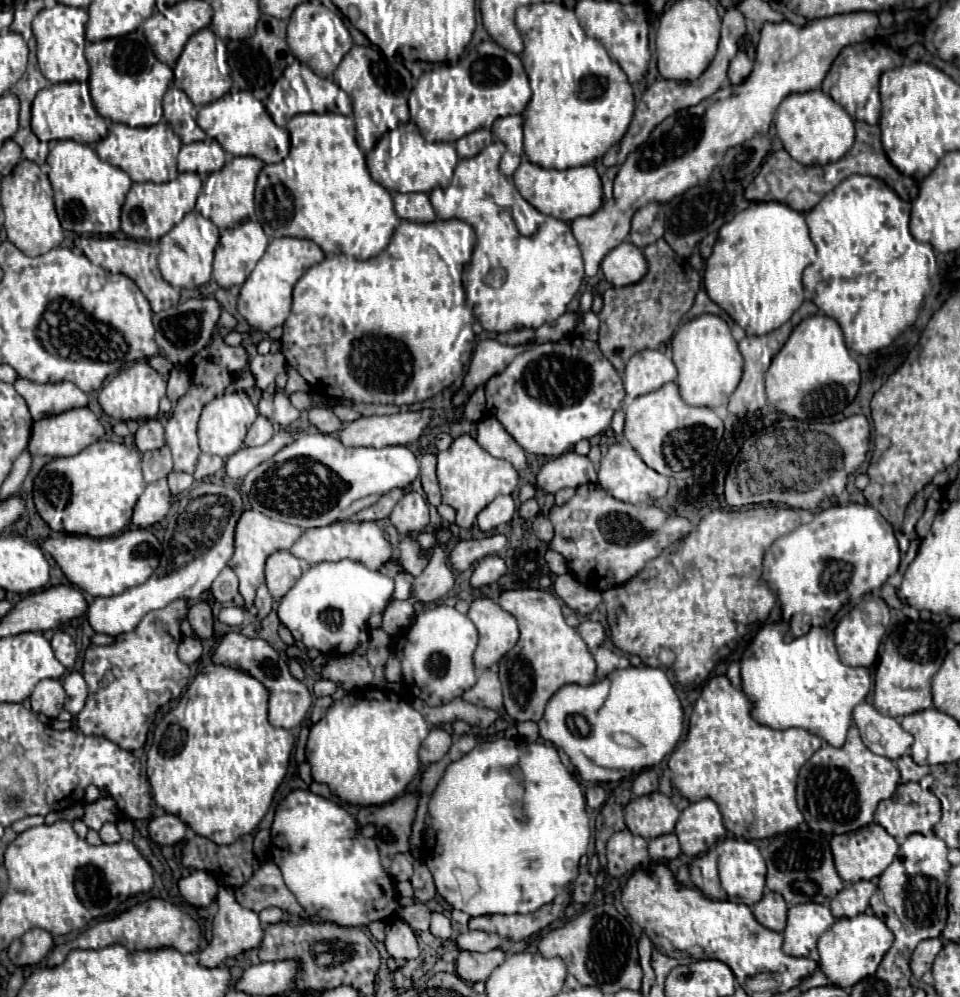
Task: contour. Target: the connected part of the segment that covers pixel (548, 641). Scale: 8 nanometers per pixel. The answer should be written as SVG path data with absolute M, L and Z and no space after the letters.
M504 590L498 604L510 612L520 628L518 644L500 660L504 708L516 720L538 722L550 696L564 684L588 686L596 680L596 662L576 628L564 622L560 600L546 590Z

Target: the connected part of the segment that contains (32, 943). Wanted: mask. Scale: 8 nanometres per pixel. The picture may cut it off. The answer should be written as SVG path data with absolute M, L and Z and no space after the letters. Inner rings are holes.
M32 928L10 944L8 956L16 966L34 966L52 950L52 944L54 942L50 932L42 928Z

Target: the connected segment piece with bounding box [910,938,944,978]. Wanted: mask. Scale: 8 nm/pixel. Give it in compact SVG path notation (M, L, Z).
M932 938L932 940L922 940L916 946L916 950L912 954L912 962L910 962L912 972L914 972L916 978L920 978L924 972L928 972L932 968L932 962L934 962L936 954L940 952L942 944L944 942L940 938Z

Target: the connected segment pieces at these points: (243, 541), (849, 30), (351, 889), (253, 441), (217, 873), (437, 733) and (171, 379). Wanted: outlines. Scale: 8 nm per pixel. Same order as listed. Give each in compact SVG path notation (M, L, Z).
M246 510L236 526L236 552L230 560L230 566L234 568L234 572L240 578L240 594L244 596L244 608L248 610L254 602L256 596L256 588L264 582L264 562L270 554L282 550L282 548L290 548L298 538L302 536L302 530L298 526L286 524L286 522L278 522L272 520L256 510Z
M872 12L838 14L832 18L818 18L806 26L794 26L784 20L778 24L766 22L756 46L754 68L742 84L726 84L698 106L678 110L660 122L650 138L630 152L614 178L614 198L592 216L576 218L572 234L582 250L586 276L596 276L602 258L624 242L630 232L634 212L650 202L670 202L670 198L684 194L690 186L706 182L712 170L720 164L726 150L750 140L756 134L766 134L778 104L796 92L820 88L830 64L844 46L874 38L878 16Z
M292 790L274 812L270 826L270 854L272 862L280 868L284 884L296 896L298 904L310 916L318 916L324 922L338 922L338 926L368 926L370 922L388 922L398 910L398 894L392 878L380 864L380 852L374 838L366 838L360 832L360 824L354 814L344 806L322 798L310 790Z
M258 416L256 422L254 422L254 424L250 426L250 430L248 430L248 436L246 436L244 444L246 444L246 446L262 446L262 444L266 444L272 436L274 436L274 426L272 426L272 422L270 422L268 418L264 418L264 416Z
M192 836L190 840L184 842L182 846L182 864L186 868L192 868L192 870L204 870L208 874L212 874L212 878L220 884L220 886L226 886L226 888L238 888L238 886L244 886L252 874L254 874L254 852L252 852L252 836L242 836L238 838L234 844L228 844L228 846L218 846L202 836Z
M432 728L428 732L428 736L424 738L422 746L420 746L420 762L424 766L432 764L432 762L438 762L450 748L452 744L452 738L446 730L440 730L440 728Z
M176 366L170 376L168 376L168 392L166 396L170 398L170 402L174 404L186 390L188 390L188 384L190 384L190 378L188 378L188 372L180 366Z

